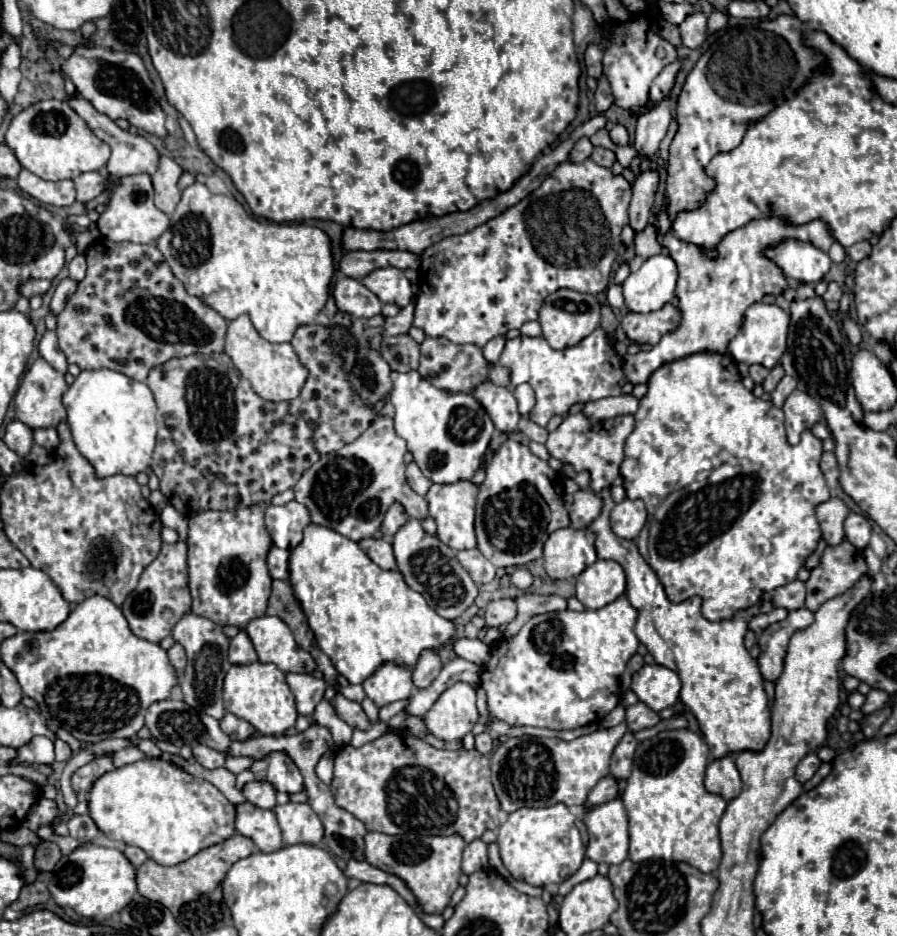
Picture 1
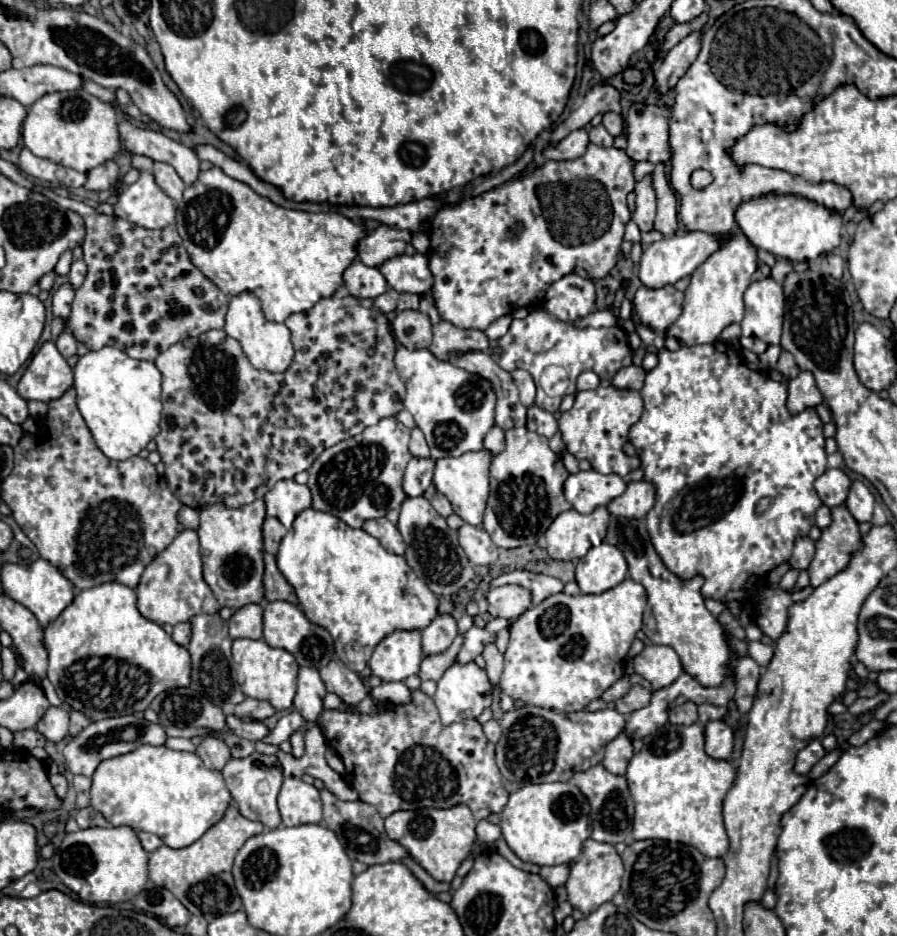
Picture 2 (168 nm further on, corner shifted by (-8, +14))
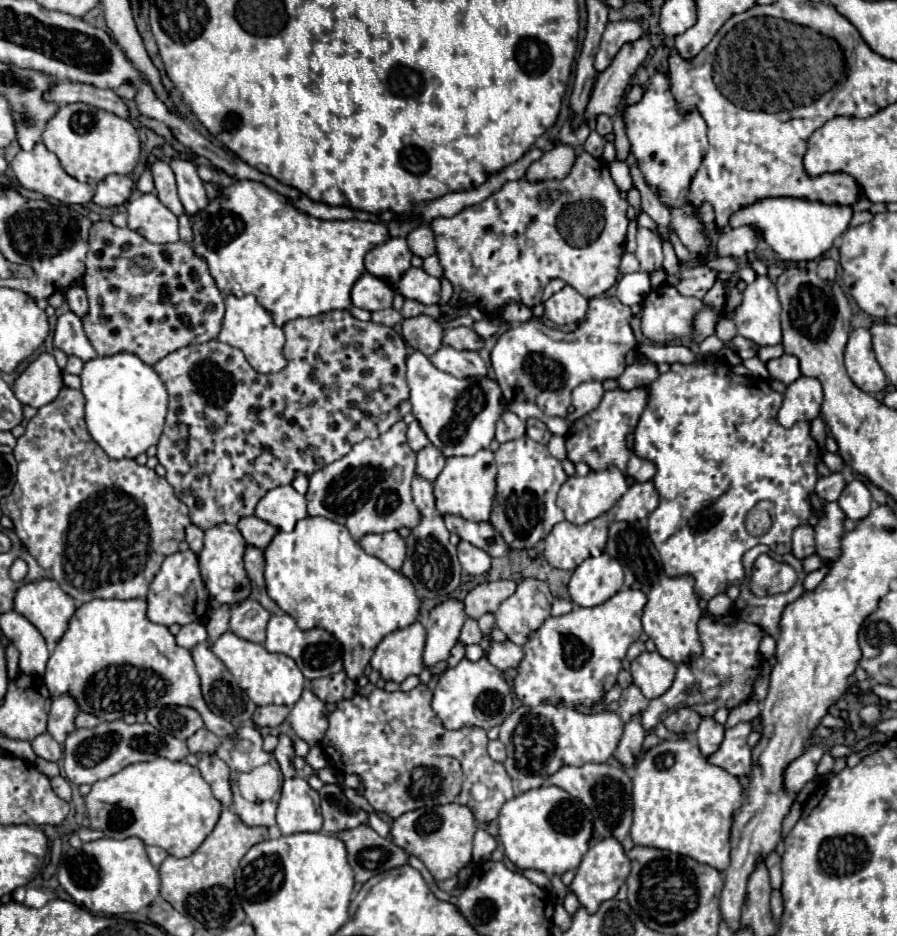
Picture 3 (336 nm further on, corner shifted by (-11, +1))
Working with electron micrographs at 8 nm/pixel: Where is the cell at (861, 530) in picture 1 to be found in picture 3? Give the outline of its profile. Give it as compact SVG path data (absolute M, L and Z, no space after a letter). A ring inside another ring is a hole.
M858 479L846 483L844 493L840 493L838 505L844 511L844 515L850 517L852 521L864 519L872 509L872 497L870 497L868 487Z

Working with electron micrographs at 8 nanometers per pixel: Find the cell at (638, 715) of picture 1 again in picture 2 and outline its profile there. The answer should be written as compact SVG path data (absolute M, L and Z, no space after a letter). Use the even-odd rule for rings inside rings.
M633 686L627 696L617 700L615 708L621 714L631 714L635 710L641 710L641 708L649 706L649 700L651 700L651 690L647 690L643 686Z

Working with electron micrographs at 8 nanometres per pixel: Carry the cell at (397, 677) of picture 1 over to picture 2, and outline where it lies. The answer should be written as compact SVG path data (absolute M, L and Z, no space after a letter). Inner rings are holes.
M397 630L373 650L369 668L383 682L403 682L419 672L421 660L421 632Z

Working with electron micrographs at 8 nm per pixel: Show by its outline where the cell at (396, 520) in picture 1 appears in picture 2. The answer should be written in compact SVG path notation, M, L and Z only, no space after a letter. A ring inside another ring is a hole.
M411 458L411 462L407 464L407 470L405 470L405 478L403 478L403 492L407 498L421 496L431 486L433 468L435 468L433 460Z

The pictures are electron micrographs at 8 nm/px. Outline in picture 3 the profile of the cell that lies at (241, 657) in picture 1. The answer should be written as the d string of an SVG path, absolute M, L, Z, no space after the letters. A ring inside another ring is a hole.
M248 599L248 601L242 601L240 605L232 607L230 631L242 639L248 639L254 643L264 643L268 619L270 619L270 613L258 601ZM248 611L258 611L258 613L254 617L248 617L246 615Z

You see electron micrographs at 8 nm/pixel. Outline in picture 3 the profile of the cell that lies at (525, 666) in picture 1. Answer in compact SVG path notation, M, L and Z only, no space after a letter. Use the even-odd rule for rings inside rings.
M620 589L614 597L610 597L602 605L596 605L590 609L574 605L574 609L568 615L548 617L544 621L544 625L540 629L536 629L536 633L524 645L526 655L520 663L518 675L514 679L514 693L522 701L522 705L536 707L542 701L552 701L552 703L564 701L568 707L598 705L602 701L604 693L610 691L612 685L616 683L616 677L618 677L618 671L622 669L622 659L624 659L628 647L634 641L638 641L642 635L640 617L642 617L644 605L646 605L644 593L640 593L638 589Z

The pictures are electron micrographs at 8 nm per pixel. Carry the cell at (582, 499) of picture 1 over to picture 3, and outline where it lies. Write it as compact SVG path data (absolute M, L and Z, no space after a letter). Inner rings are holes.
M608 467L604 471L590 471L584 477L580 477L580 475L568 477L568 481L560 487L560 493L556 497L556 505L564 511L564 515L570 523L584 525L584 523L604 515L608 509L612 509L612 505L616 505L616 501L620 501L620 497L626 491L628 491L628 485L626 485L626 479L620 473L620 469Z

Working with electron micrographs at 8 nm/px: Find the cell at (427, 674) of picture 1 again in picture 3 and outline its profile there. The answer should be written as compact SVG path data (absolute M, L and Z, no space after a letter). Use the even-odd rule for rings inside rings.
M446 599L430 611L428 623L426 623L428 639L426 639L424 657L422 657L426 667L432 667L438 661L448 659L450 649L460 637L460 629L464 621L466 621L464 603L458 599Z

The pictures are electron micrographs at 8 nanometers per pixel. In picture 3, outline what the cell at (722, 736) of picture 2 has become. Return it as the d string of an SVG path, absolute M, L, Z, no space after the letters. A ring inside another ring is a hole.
M702 717L700 727L696 731L696 741L702 751L702 755L714 753L724 739L724 725L716 723L714 717Z

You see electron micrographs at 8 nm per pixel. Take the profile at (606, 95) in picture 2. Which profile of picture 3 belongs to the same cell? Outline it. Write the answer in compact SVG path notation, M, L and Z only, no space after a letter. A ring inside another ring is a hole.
M648 35L640 37L640 41L622 45L620 53L616 53L608 69L604 69L594 83L592 97L584 113L586 119L596 117L600 113L606 113L606 115L618 113L624 91L632 83L632 75L636 73L638 65L646 59L648 49L650 49Z

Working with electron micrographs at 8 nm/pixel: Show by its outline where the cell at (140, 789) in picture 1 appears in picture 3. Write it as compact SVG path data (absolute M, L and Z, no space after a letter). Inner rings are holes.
M162 757L148 763L128 765L120 773L114 773L104 781L96 781L96 785L92 785L90 793L86 795L86 807L92 829L102 831L106 837L110 839L138 837L144 841L144 845L158 845L174 857L192 855L202 845L202 841L212 833L222 813L220 801L212 795L208 783L202 779L196 767L190 767L186 761L174 763Z

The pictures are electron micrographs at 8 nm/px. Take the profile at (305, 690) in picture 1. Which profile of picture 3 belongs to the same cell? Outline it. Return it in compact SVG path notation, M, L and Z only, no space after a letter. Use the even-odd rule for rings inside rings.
M310 689L302 691L302 697L292 707L290 717L286 721L290 723L296 737L304 739L310 747L322 741L328 729L328 713L324 709L324 703Z

